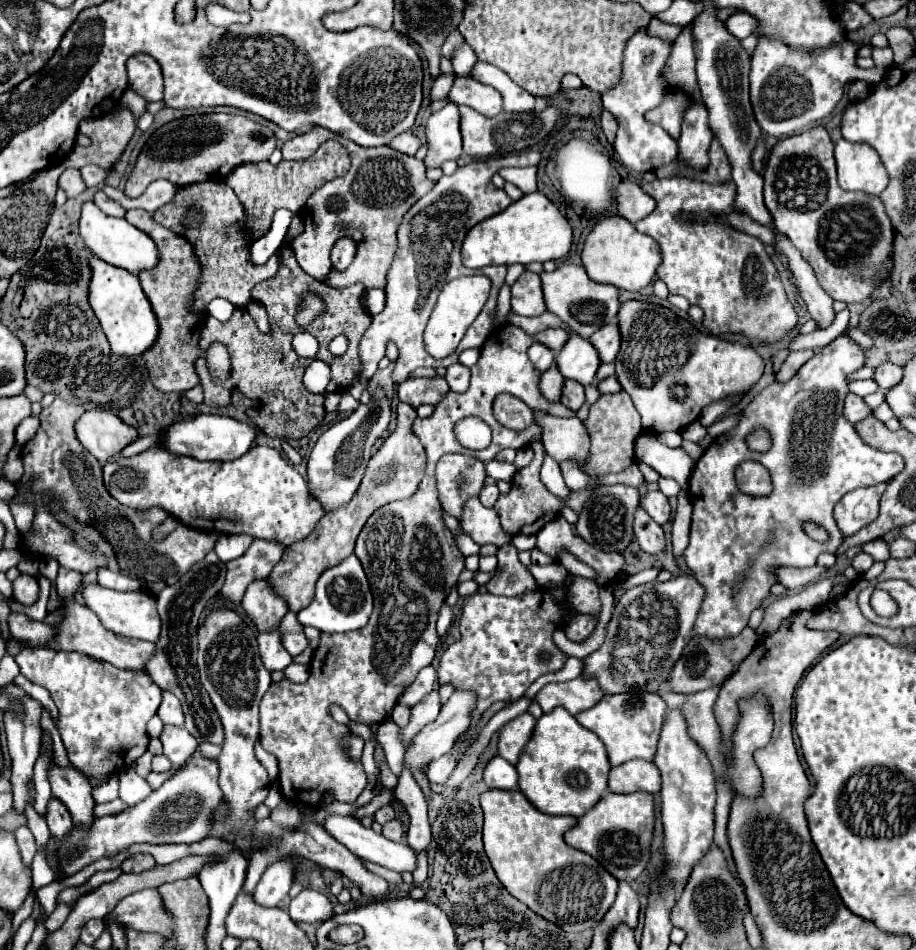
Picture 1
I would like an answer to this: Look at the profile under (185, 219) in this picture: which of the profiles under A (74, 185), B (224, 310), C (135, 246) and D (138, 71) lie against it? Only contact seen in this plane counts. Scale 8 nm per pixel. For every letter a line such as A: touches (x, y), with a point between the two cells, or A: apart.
A: apart
B: touches (225, 299)
C: apart
D: apart

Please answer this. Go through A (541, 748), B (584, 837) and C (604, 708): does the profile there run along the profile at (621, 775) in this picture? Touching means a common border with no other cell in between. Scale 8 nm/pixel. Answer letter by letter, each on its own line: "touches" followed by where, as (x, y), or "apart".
A: touches (607, 779)
B: touches (633, 791)
C: touches (634, 759)

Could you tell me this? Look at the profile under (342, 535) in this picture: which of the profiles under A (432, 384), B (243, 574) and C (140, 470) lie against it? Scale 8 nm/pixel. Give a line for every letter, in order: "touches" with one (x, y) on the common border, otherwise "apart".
A: touches (409, 404)
B: touches (277, 562)
C: touches (308, 535)

